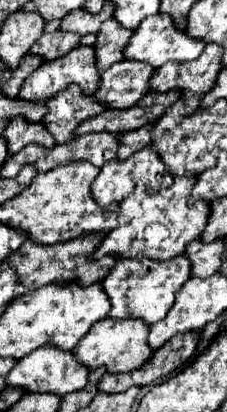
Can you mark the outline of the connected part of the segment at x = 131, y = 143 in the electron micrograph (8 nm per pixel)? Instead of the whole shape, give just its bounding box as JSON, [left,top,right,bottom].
[117,123,153,159]

